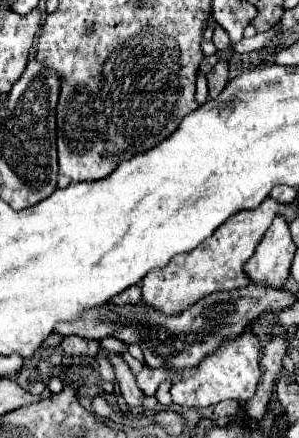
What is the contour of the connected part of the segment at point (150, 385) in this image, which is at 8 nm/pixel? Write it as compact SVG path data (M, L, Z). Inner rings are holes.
M143 363L143 369L135 375L135 379L137 379L139 389L141 389L145 395L155 395L159 383L163 383L163 381L187 379L187 377L191 377L191 375L195 373L195 369L197 369L197 367L193 367L193 369L183 369L183 371L173 371L173 369L169 369L169 367L159 367L159 369L155 369L155 367L149 367L149 365Z

